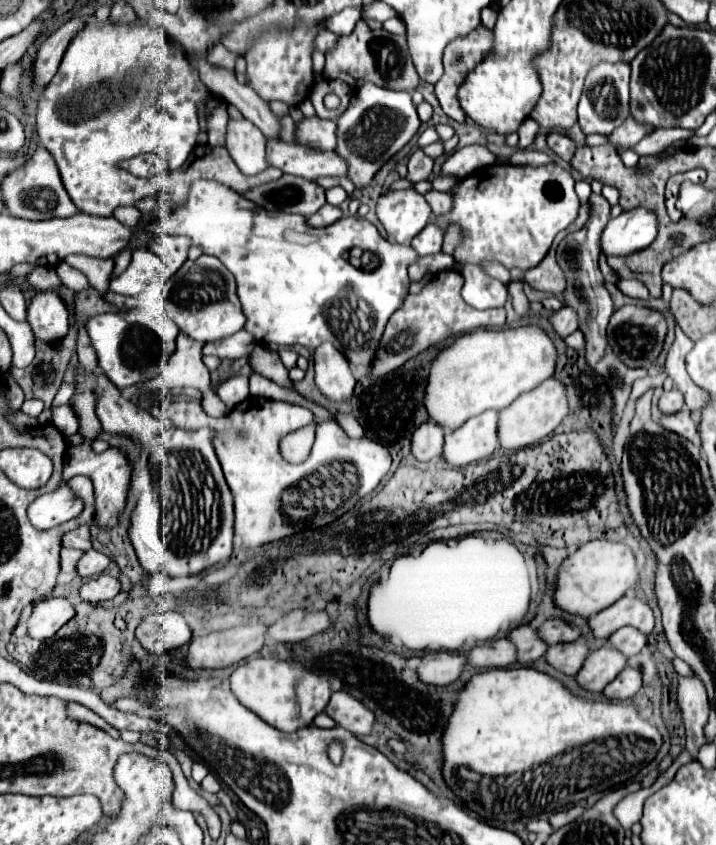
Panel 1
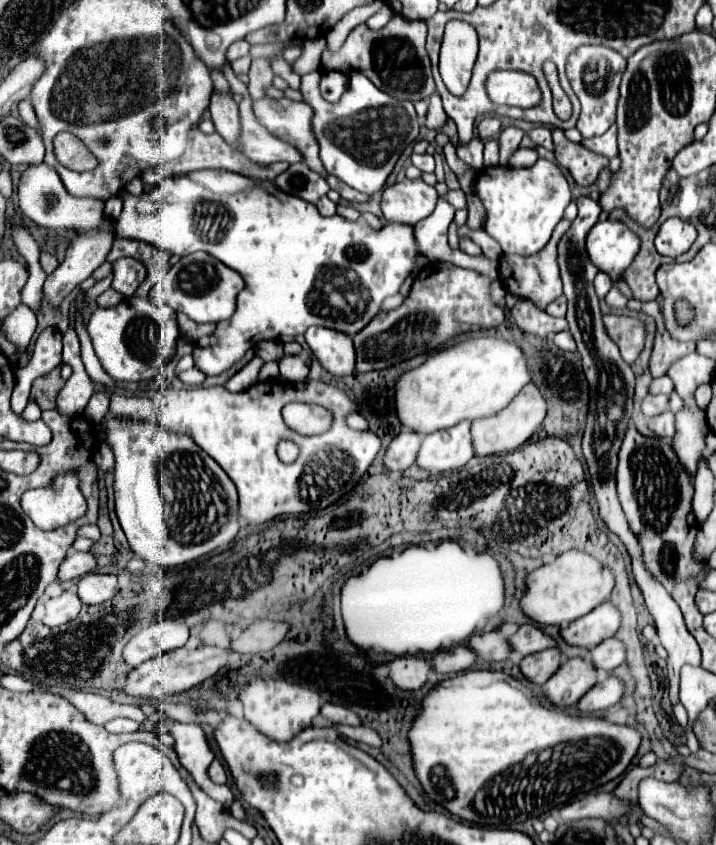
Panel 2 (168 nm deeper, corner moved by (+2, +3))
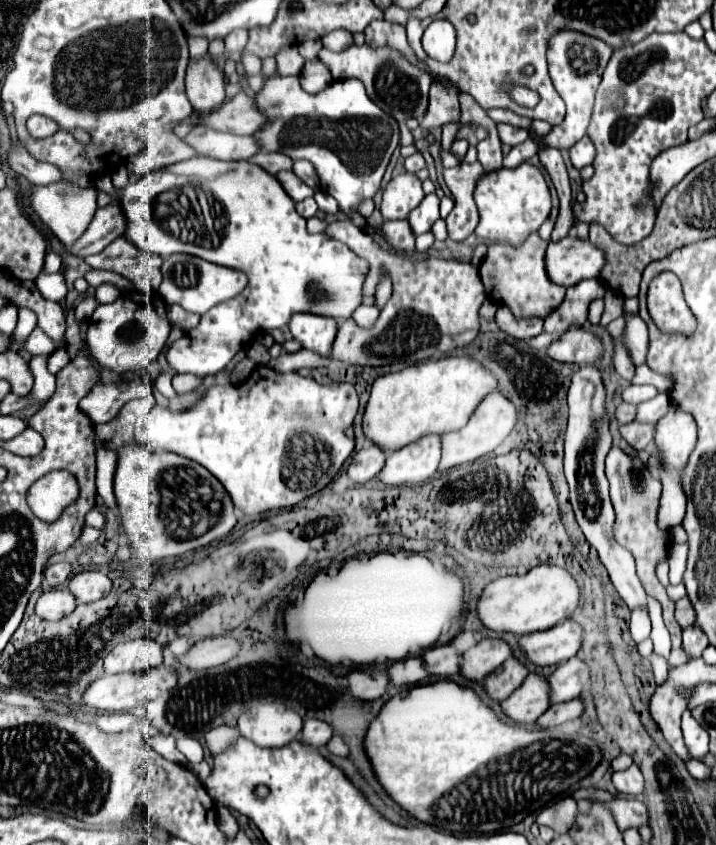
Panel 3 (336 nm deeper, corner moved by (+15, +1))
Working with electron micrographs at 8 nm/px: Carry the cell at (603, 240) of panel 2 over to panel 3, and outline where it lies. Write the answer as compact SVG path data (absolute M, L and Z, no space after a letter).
M565 237L557 243L551 241L545 251L545 271L561 287L573 287L583 279L597 279L603 265L603 251L577 237Z

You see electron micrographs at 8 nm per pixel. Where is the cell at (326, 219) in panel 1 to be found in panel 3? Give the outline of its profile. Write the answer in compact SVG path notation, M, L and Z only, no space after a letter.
M303 199L303 201L299 201L299 203L297 203L297 213L299 213L301 217L305 217L305 219L313 217L313 215L317 213L317 203L315 203L315 199Z

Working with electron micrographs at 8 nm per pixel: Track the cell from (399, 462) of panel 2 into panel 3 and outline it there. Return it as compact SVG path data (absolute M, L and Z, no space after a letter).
M369 445L369 447L363 447L359 449L355 455L353 455L353 461L347 469L347 477L359 485L367 483L369 479L373 479L385 465L385 453L375 447L375 445Z

